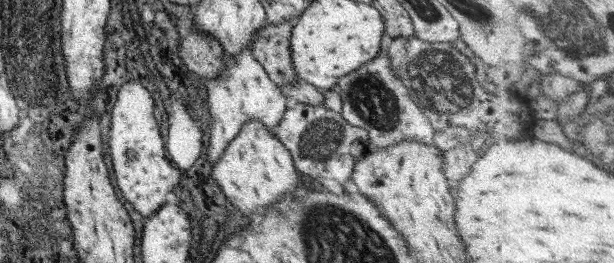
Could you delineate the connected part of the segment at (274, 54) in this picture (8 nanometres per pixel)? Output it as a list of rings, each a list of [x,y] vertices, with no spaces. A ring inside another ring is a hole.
[[[284,20],[279,24],[271,24],[267,21],[253,37],[251,43],[251,52],[254,59],[262,64],[266,70],[268,77],[281,89],[284,84],[291,84],[299,78],[293,68],[291,49],[290,49],[290,36],[294,25],[290,20]]]

